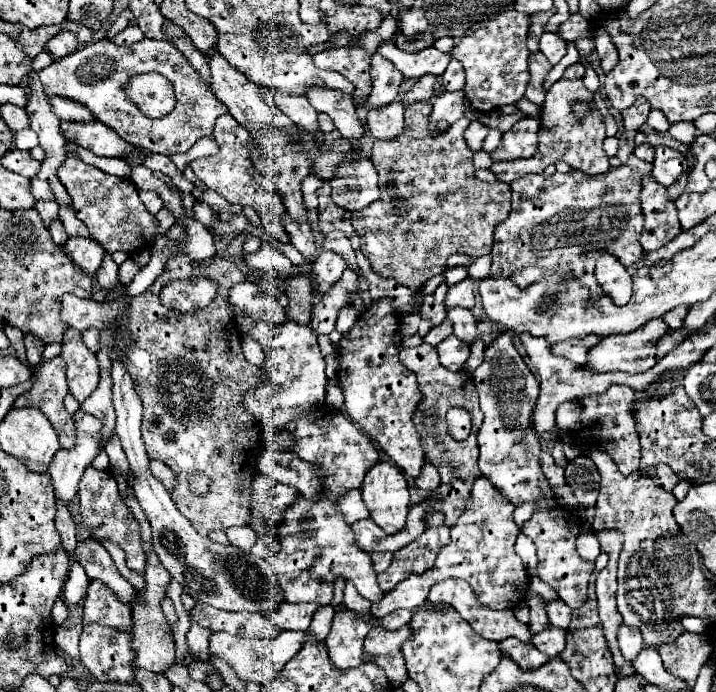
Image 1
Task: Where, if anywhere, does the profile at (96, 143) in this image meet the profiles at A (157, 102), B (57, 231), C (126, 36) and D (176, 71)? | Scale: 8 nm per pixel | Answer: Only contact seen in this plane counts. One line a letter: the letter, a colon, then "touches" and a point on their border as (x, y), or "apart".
A: apart
B: apart
C: apart
D: touches (117, 133)

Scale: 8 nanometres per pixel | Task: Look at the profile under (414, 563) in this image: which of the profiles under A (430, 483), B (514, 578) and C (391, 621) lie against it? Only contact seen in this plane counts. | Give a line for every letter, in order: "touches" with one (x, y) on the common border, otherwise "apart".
A: apart
B: touches (428, 569)
C: apart

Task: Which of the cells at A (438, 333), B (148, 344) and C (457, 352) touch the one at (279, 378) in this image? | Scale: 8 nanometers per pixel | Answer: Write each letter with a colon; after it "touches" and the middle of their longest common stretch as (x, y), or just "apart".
A: apart
B: touches (250, 391)
C: apart

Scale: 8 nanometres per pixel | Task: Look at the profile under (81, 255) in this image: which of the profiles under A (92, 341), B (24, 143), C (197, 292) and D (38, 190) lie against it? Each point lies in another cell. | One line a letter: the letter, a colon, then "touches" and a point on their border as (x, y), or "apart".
A: apart
B: apart
C: apart
D: apart

